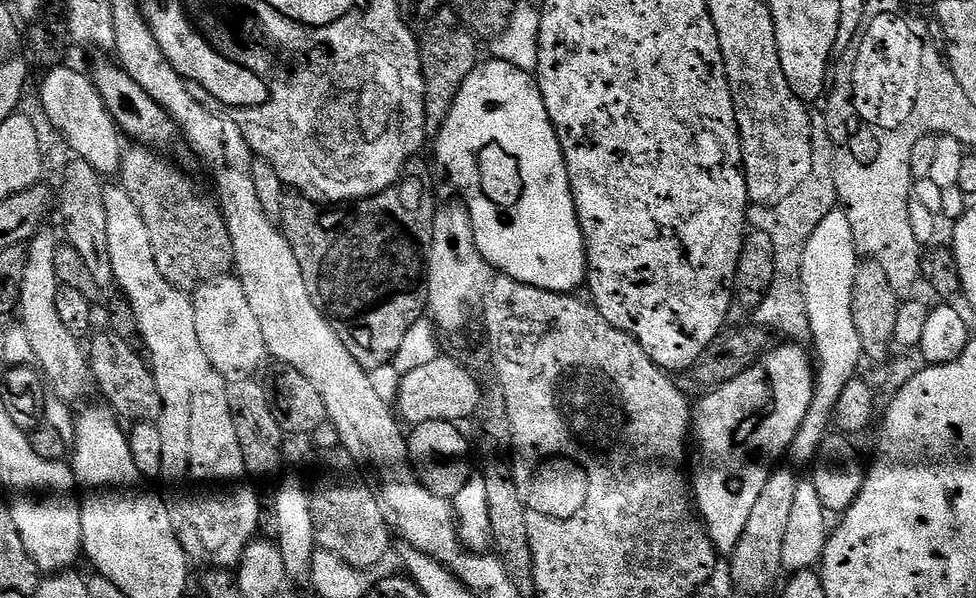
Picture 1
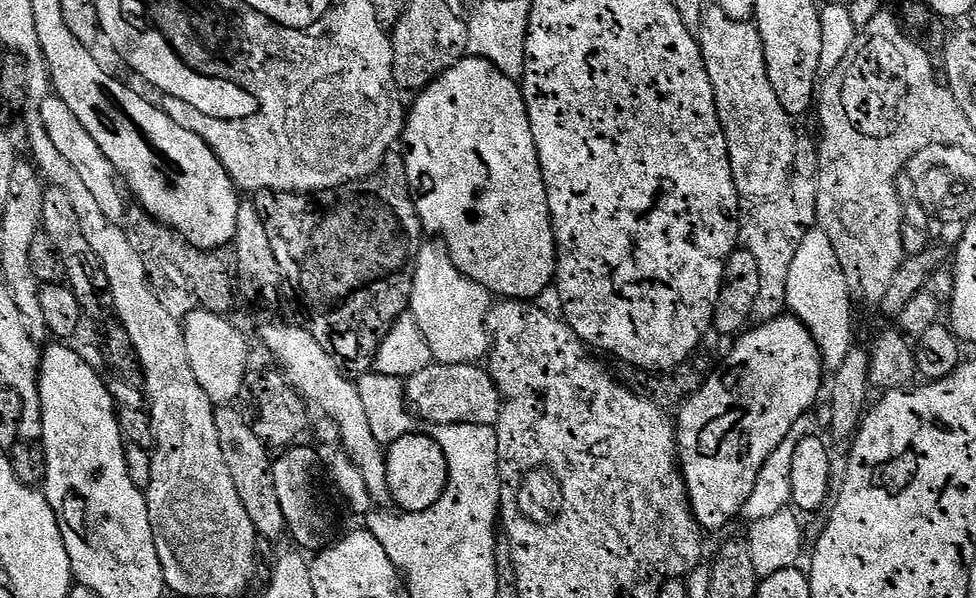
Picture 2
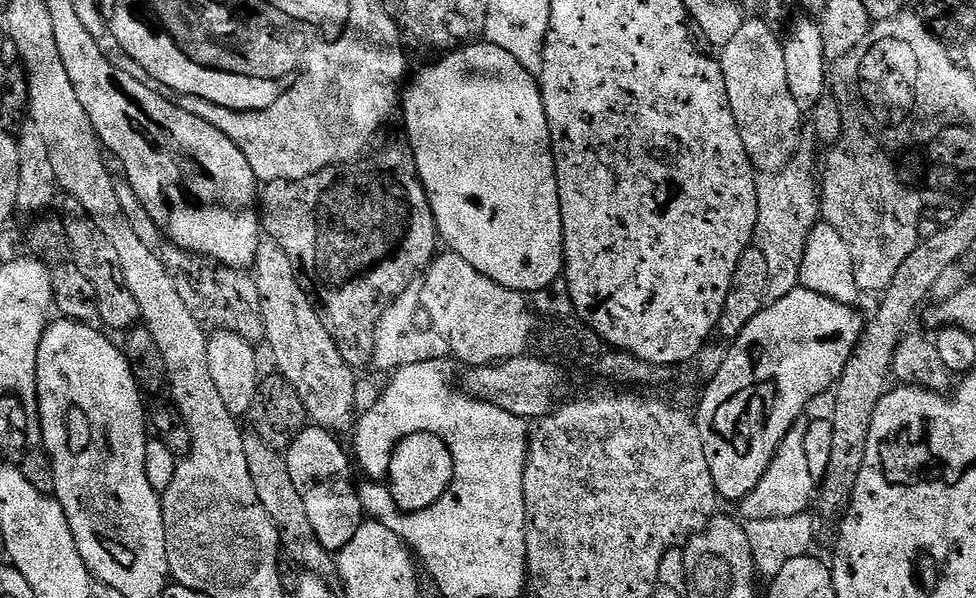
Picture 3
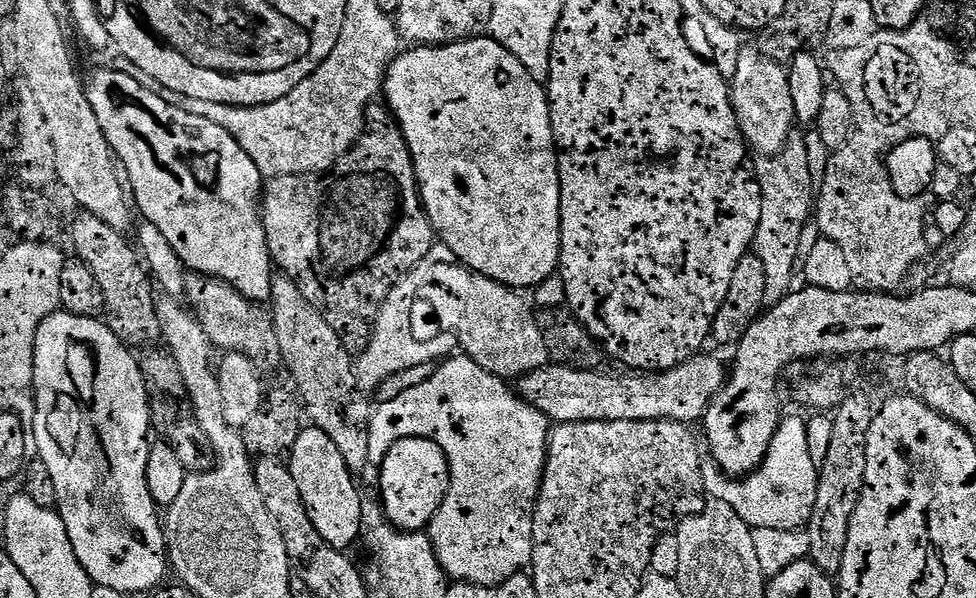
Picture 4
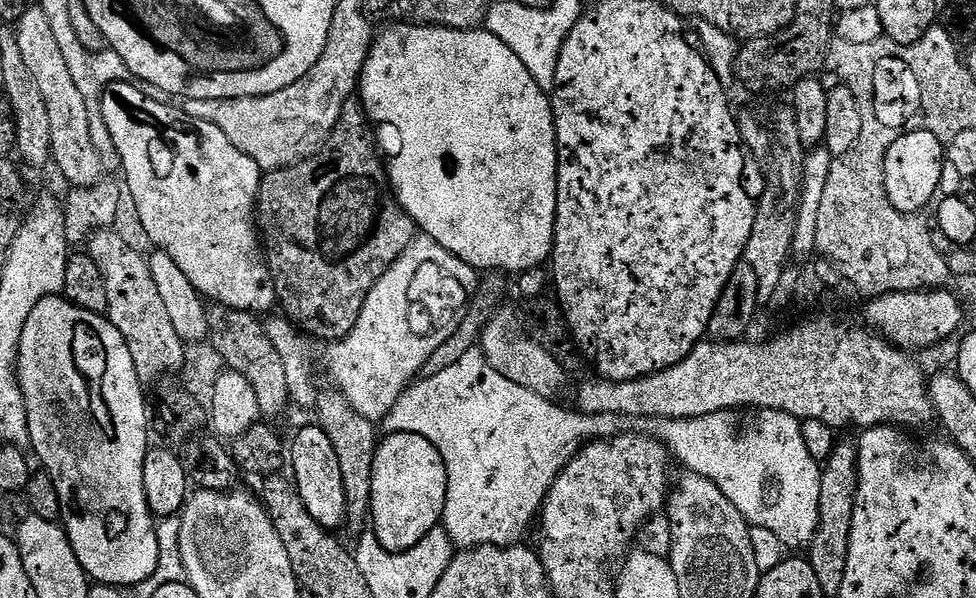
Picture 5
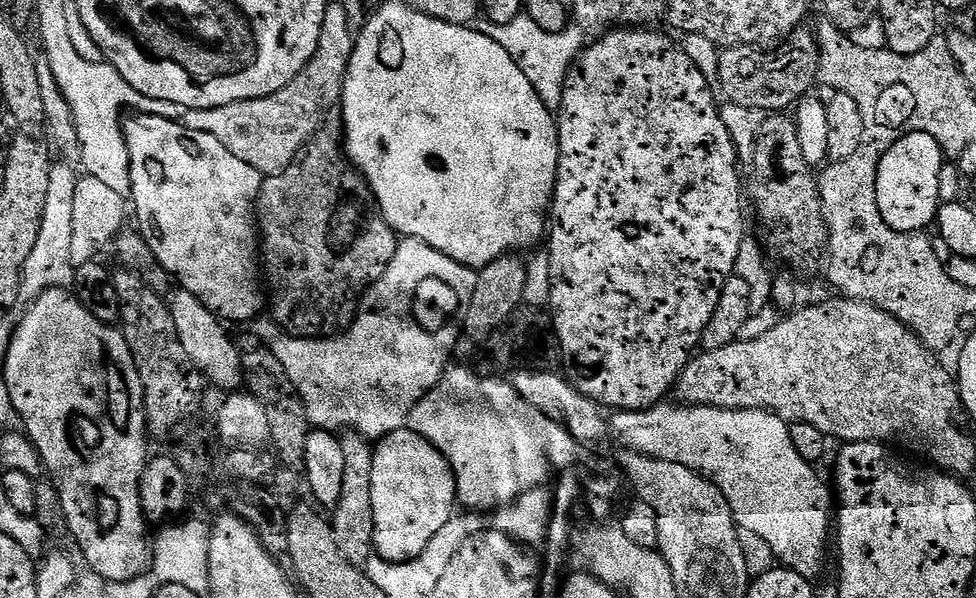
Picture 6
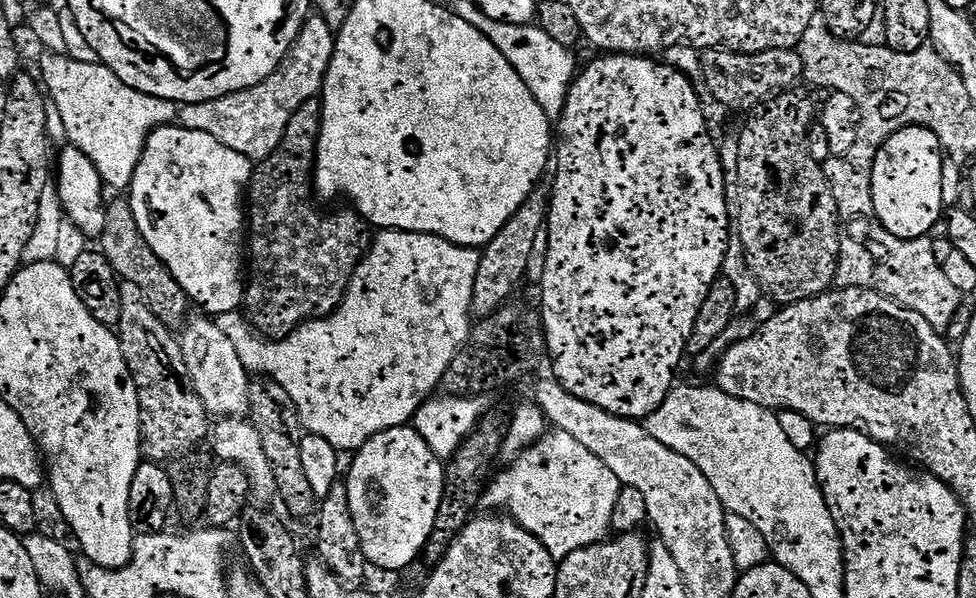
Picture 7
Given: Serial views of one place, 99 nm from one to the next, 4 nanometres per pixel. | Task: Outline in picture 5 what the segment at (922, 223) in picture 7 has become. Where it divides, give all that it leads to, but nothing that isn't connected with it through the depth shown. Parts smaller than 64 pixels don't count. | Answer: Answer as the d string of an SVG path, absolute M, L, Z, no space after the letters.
M914 128L892 144L885 158L884 185L890 204L904 215L921 213L935 196L946 171L946 146L934 134Z

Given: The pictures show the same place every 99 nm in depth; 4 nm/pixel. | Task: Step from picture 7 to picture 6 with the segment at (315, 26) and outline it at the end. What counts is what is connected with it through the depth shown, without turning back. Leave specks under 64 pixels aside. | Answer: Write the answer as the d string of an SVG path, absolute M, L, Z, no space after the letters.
M329 3L316 53L282 90L258 99L235 100L220 107L191 109L185 113L185 124L214 134L236 158L254 166L261 175L281 172L316 133L326 113L341 103L354 43L354 28L352 32L348 16L349 9L343 3Z

